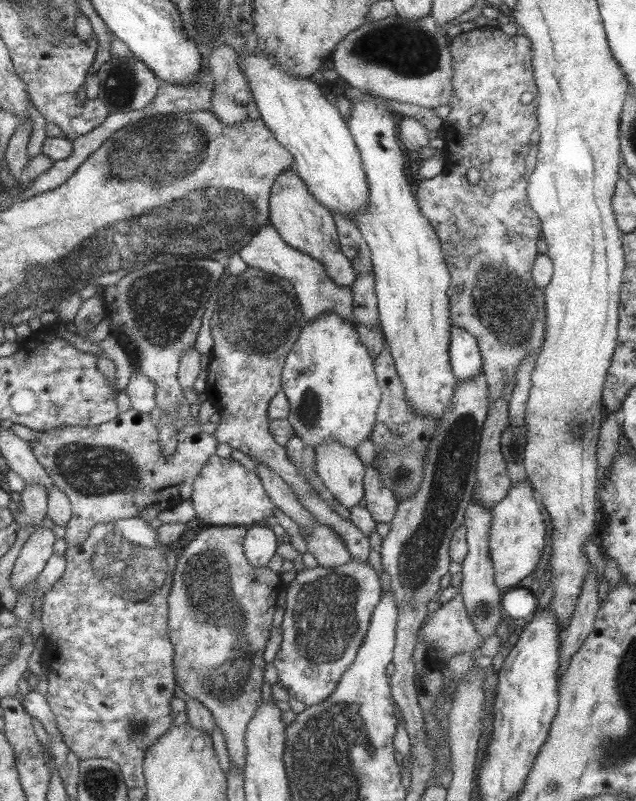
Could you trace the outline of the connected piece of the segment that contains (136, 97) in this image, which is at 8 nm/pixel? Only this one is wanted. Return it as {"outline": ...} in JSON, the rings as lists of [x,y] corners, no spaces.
{"outline":[[[111,55],[110,59],[103,63],[97,71],[99,76],[99,98],[108,106],[109,113],[139,110],[146,107],[155,96],[159,85],[162,83],[147,68],[147,65],[135,57],[115,57]]]}

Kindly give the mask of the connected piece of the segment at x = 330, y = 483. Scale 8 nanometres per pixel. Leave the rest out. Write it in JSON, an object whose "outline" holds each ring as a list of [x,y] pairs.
{"outline":[[[339,441],[317,445],[314,450],[314,462],[318,480],[333,495],[333,499],[339,501],[341,508],[349,510],[364,498],[364,466],[353,449],[341,445]]]}

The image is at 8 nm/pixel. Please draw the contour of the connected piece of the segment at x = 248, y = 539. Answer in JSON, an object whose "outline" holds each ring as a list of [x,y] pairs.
{"outline":[[[248,526],[244,536],[243,549],[248,561],[254,567],[265,567],[276,553],[278,538],[268,526]]]}

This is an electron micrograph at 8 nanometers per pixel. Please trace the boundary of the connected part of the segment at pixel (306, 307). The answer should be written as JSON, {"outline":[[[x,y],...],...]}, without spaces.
{"outline":[[[267,224],[258,228],[257,234],[253,236],[249,244],[243,249],[239,249],[238,255],[247,267],[264,270],[291,283],[305,321],[313,321],[315,317],[319,317],[323,313],[335,313],[349,325],[355,324],[352,290],[349,287],[337,286],[328,277],[324,266],[317,259],[289,246],[273,225]]]}

